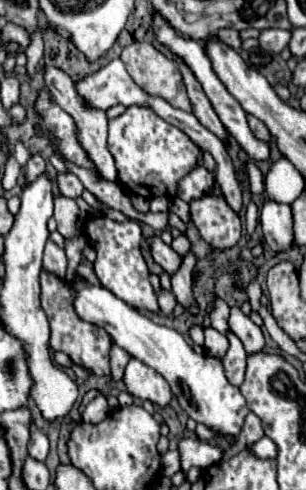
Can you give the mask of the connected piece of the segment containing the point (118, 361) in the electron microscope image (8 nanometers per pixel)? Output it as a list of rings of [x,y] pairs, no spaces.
[[[114,344],[112,350],[110,350],[110,368],[112,368],[112,378],[114,378],[116,382],[122,380],[124,368],[126,368],[128,360],[130,360],[130,354],[124,352],[122,348],[118,348],[118,346]]]

